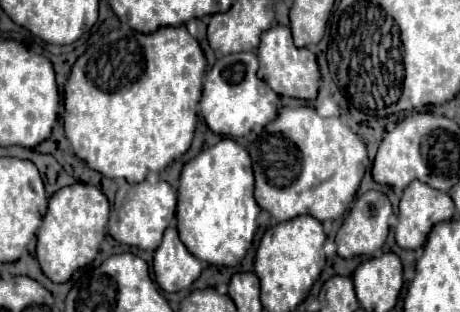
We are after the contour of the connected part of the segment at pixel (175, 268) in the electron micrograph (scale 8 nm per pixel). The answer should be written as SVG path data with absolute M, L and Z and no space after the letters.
M173 227L165 229L163 241L155 251L153 273L165 293L177 293L189 287L201 273L201 261L187 251Z

